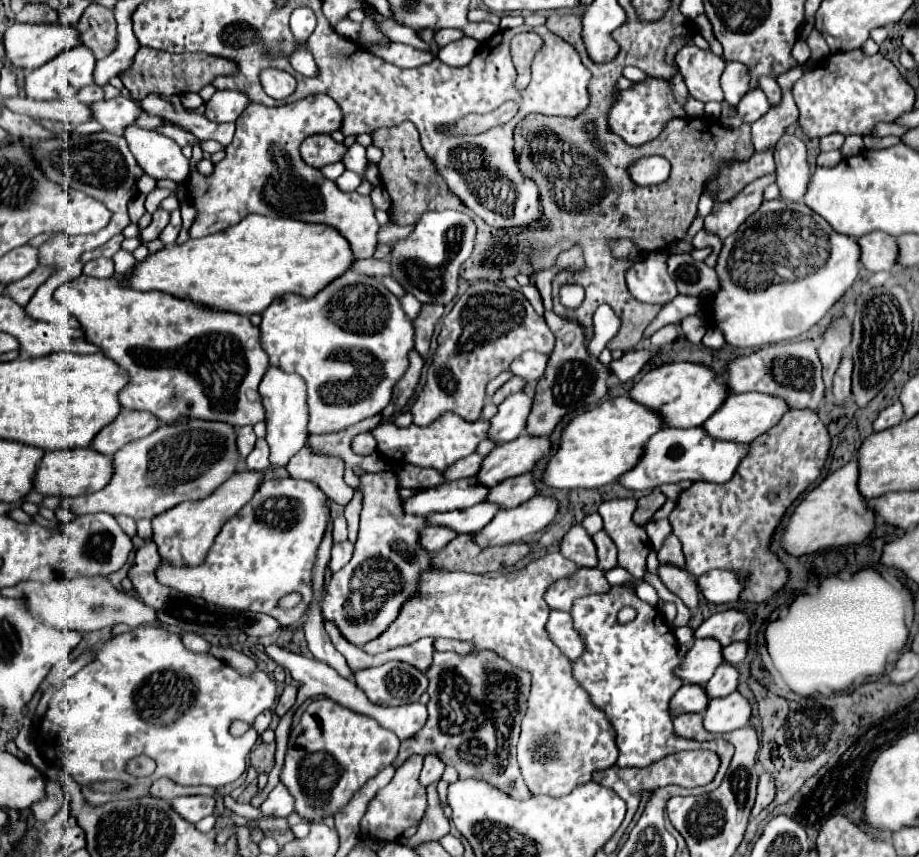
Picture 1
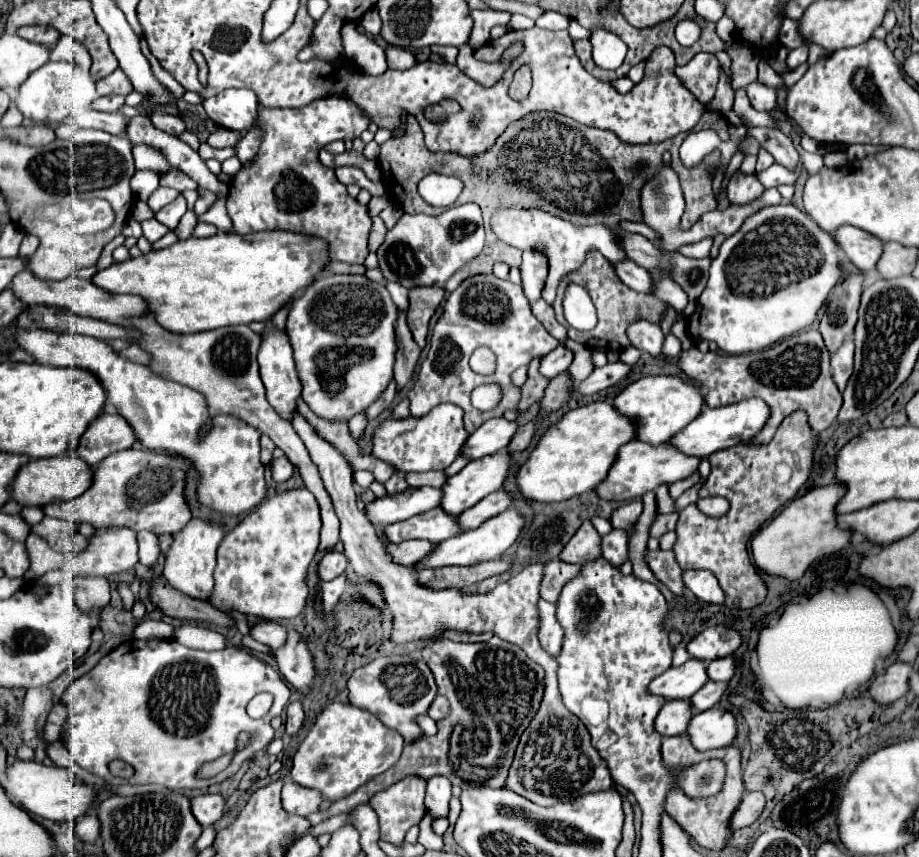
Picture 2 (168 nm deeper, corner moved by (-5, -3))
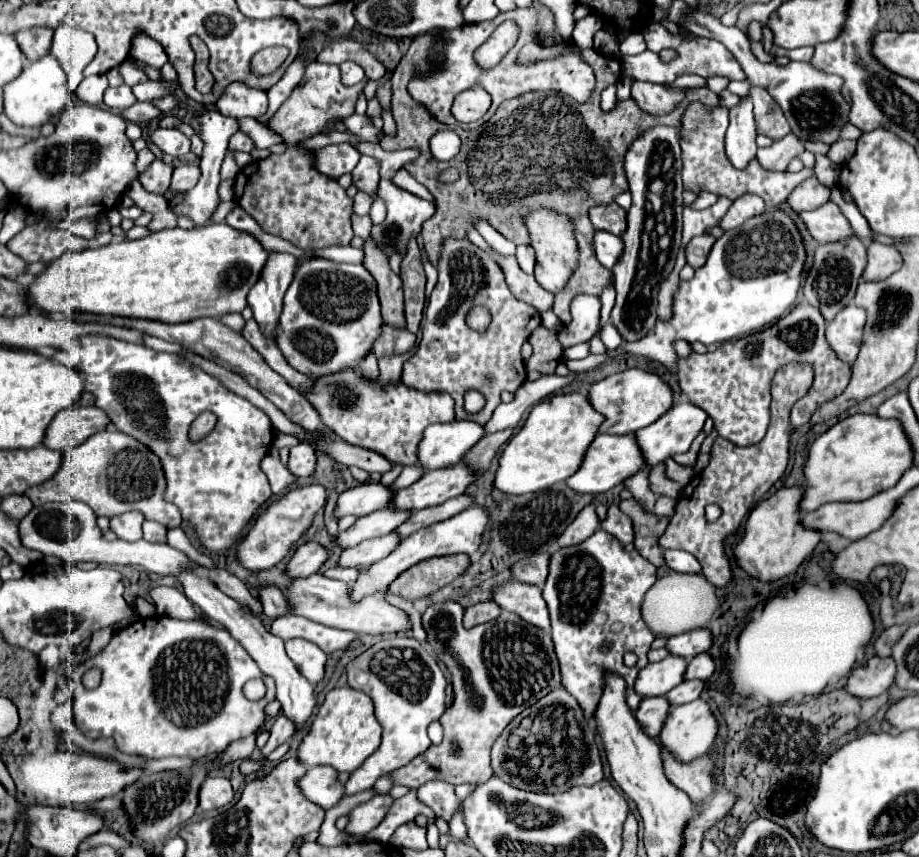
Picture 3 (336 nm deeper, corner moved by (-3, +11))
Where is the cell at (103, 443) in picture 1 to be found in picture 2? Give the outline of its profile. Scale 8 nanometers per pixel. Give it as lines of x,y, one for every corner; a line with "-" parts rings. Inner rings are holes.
102,414
102,418
92,422
88,434
80,438
80,446
74,454
80,454
80,458
84,458
90,466
96,466
96,462
102,462
106,456
132,448
134,442
136,432
128,426
126,418

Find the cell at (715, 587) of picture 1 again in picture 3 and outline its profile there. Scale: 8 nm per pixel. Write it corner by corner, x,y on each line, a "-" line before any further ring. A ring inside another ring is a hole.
664,550
666,566
674,572
694,572
700,574
700,564
694,556
690,556
684,550

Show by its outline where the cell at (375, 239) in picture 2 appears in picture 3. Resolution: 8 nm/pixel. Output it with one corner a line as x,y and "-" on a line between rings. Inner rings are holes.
352,214
352,228
354,228
354,234
360,236
360,238
370,236
370,230
372,230
370,216
356,216
356,214

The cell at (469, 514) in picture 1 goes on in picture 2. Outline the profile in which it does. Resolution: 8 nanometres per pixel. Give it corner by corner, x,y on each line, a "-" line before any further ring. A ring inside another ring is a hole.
428,510
424,514
412,516
404,522
396,522
384,528
384,536
388,542
404,542
412,538
422,538
430,542
442,542
462,534
462,526
454,514
438,510

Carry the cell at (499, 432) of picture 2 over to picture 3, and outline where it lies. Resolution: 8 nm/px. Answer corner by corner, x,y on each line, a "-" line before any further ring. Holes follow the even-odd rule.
468,420
430,424
416,448
418,464
424,472
452,468
482,436
482,426

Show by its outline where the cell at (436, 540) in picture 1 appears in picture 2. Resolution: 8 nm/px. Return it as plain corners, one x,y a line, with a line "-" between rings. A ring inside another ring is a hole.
406,540
400,544
388,544
388,552
394,556
394,560
406,566
422,562
432,552
432,548
434,544
428,540

